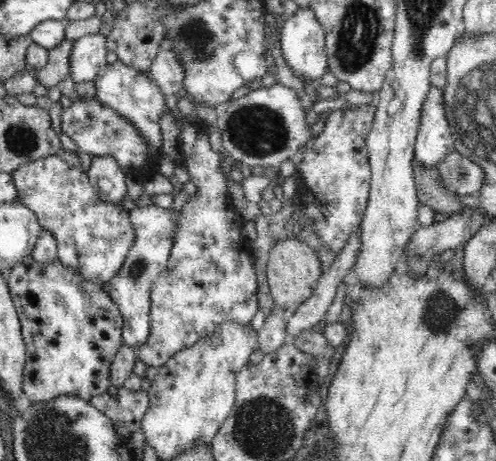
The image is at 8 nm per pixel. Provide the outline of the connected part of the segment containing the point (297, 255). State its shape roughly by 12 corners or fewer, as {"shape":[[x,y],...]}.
{"shape":[[294,237],[269,250],[275,306],[294,312],[320,280],[318,252]]}

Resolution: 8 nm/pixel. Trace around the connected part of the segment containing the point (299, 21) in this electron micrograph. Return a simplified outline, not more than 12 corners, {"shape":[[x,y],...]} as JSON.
{"shape":[[298,9],[280,34],[283,57],[316,82],[329,61],[315,13]]}

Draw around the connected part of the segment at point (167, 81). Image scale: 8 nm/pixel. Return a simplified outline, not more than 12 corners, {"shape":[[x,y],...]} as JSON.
{"shape":[[161,48],[150,79],[164,95],[184,86],[186,69],[174,50]]}

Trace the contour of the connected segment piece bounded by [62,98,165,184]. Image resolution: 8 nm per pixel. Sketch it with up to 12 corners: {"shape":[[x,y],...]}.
{"shape":[[96,98],[63,108],[79,150],[111,156],[146,183],[159,155],[118,111]]}

